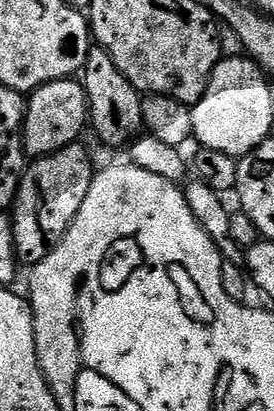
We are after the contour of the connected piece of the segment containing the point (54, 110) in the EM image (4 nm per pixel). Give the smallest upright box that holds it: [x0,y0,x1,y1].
[23,78,89,159]

